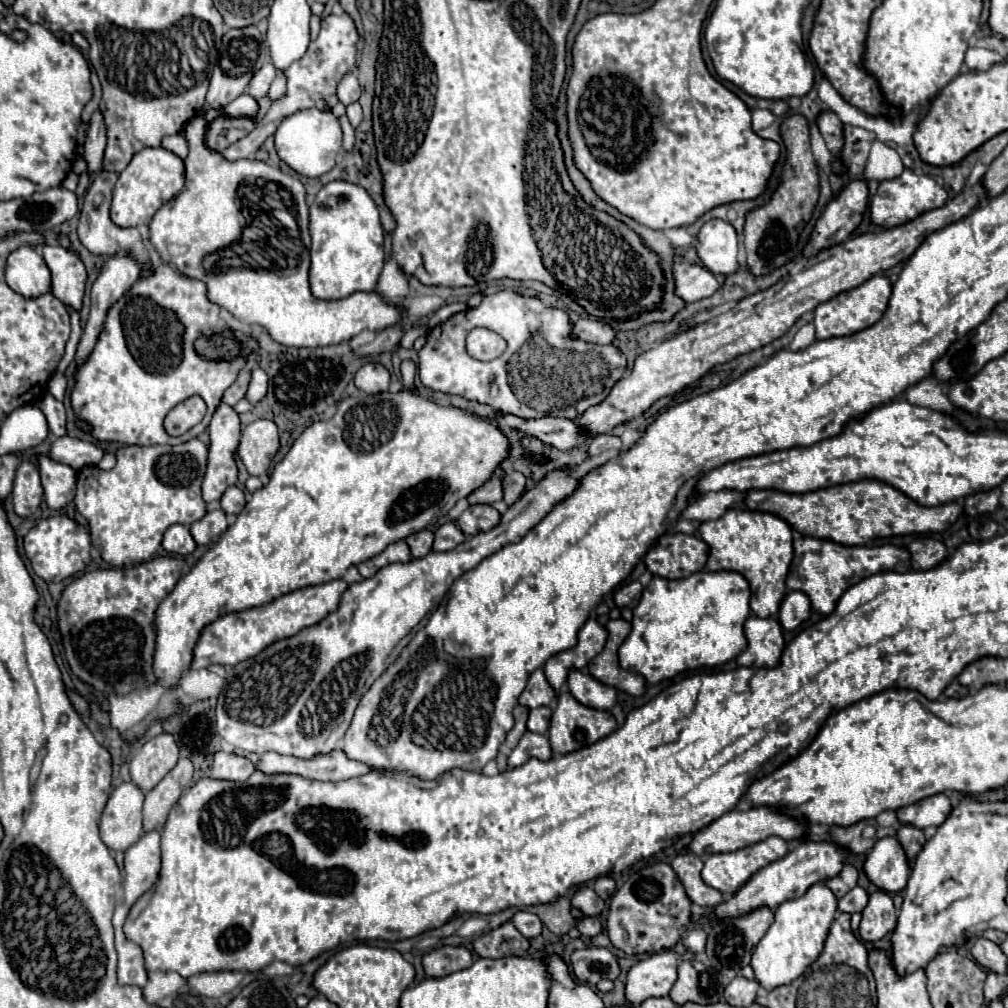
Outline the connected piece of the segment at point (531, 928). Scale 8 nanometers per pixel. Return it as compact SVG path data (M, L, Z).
M518 911L514 917L512 917L512 923L514 927L528 939L532 937L538 937L540 931L542 931L542 921L534 915L534 913L528 913L528 911Z

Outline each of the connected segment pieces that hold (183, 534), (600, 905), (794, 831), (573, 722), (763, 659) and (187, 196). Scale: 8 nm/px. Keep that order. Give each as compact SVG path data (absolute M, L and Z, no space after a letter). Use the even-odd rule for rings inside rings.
M172 525L166 529L164 533L164 541L162 547L168 553L178 553L178 555L188 555L196 549L196 543L188 531L186 525Z
M582 887L576 895L574 895L574 899L572 899L572 905L576 907L576 909L580 909L584 915L600 915L602 913L602 909L604 909L604 901L594 893L594 889L590 889L590 887Z
M752 807L748 811L730 811L722 817L718 817L716 821L708 823L706 827L702 827L698 833L694 833L692 843L688 845L688 851L702 857L702 855L712 855L712 853L726 853L726 851L738 851L742 847L748 847L752 843L758 843L770 835L782 837L786 841L790 839L798 839L802 837L804 831L804 823L802 821L794 821L782 813L776 813L768 807Z
M568 691L558 695L558 705L552 713L552 721L550 721L550 729L548 729L548 739L552 745L552 751L558 755L588 747L592 743L596 743L598 739L610 735L616 729L616 719L608 713L608 711L598 711L592 707L586 707L582 703L578 703Z
M750 615L744 623L744 633L748 639L746 651L736 657L742 667L776 667L784 649L784 635L778 619L760 619Z
M194 117L190 119L190 123L186 123L184 127L184 137L188 139L188 145L190 145L190 155L188 159L184 161L186 163L186 185L182 189L182 193L178 197L174 197L172 201L168 201L166 205L162 205L158 209L158 213L152 217L152 223L150 223L150 243L158 249L158 253L164 257L164 261L172 263L182 275L190 277L190 279L200 279L206 283L208 287L208 299L224 309L228 309L236 319L244 321L244 323L250 323L250 325L262 325L268 329L268 333L272 335L274 341L282 343L282 345L290 345L290 347L318 347L318 345L336 345L336 343L342 343L342 341L348 341L352 339L354 335L362 333L362 331L382 331L386 327L392 327L396 325L406 309L402 305L394 305L394 303L388 303L378 291L360 291L360 293L352 293L344 299L338 299L338 301L324 301L324 299L316 299L310 291L310 281L308 281L308 269L310 269L310 235L308 235L308 205L304 201L306 197L306 189L302 185L302 181L298 181L296 177L280 171L278 167L270 167L268 163L264 161L258 161L258 159L238 159L238 161L226 161L222 159L220 153L216 151L210 151L206 145L204 145L204 133L206 133L206 121L202 117ZM170 245L184 245L184 253L180 253L178 257L172 257L170 255Z

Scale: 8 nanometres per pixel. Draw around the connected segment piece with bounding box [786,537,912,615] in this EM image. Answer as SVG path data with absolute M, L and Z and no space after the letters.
M800 537L796 539L794 545L794 561L792 561L792 569L786 577L786 587L794 589L794 591L802 591L810 603L812 609L820 615L828 615L832 613L836 601L842 597L842 593L846 589L850 589L852 585L860 583L862 579L876 575L880 571L910 571L910 555L906 549L894 547L894 545L876 545L876 547L846 547L846 545L838 545L834 541L826 541L826 539L812 539L812 537Z

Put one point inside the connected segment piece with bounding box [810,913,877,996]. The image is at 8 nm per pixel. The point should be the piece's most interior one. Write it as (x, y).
(841, 946)

